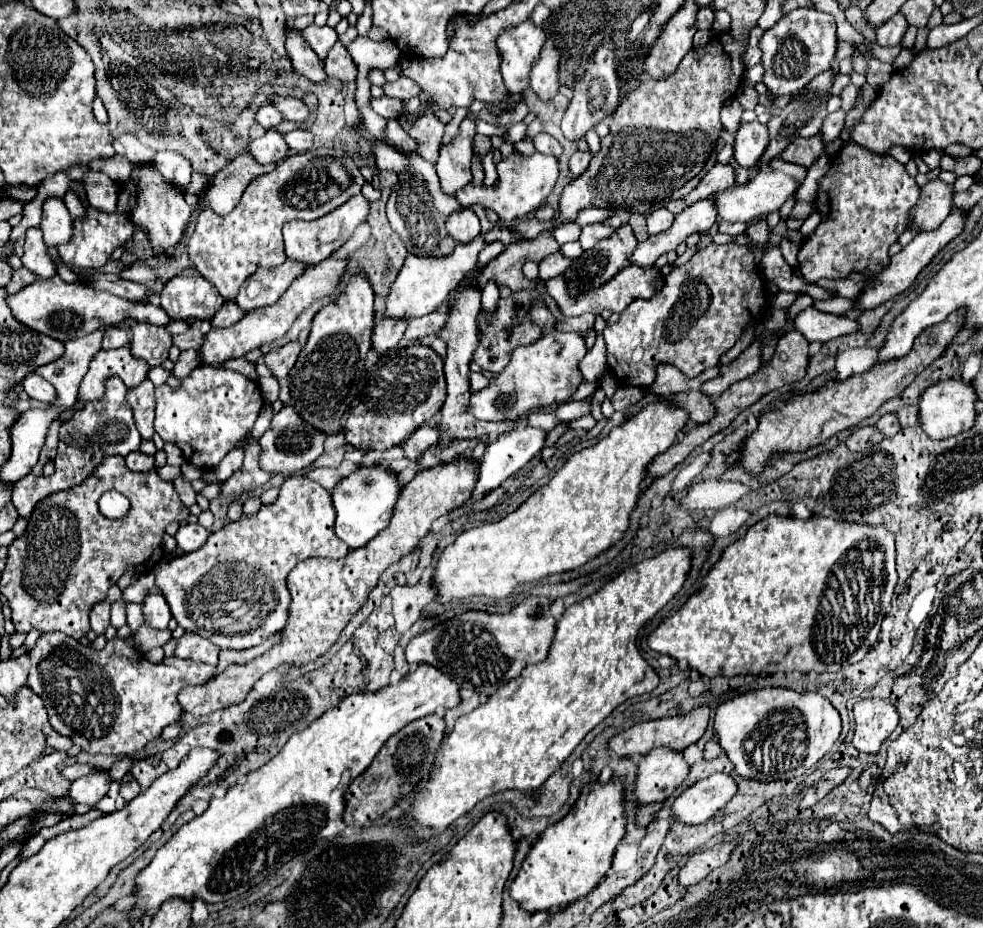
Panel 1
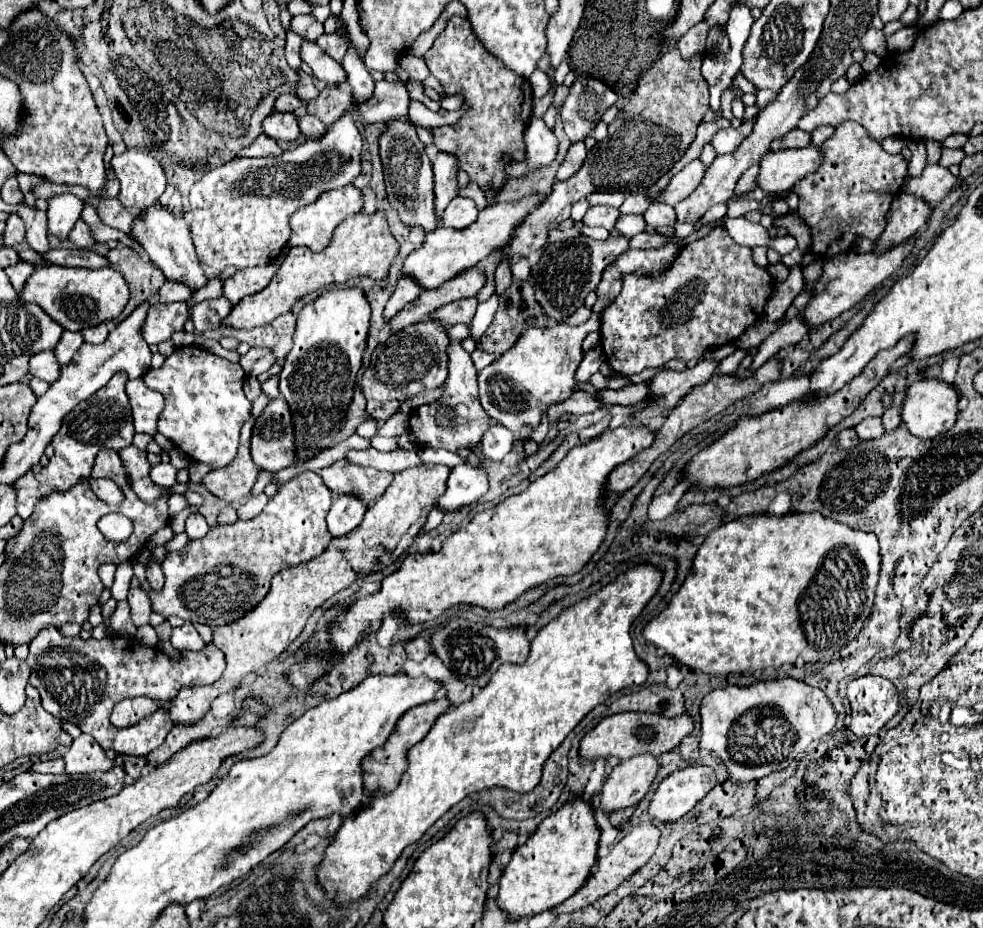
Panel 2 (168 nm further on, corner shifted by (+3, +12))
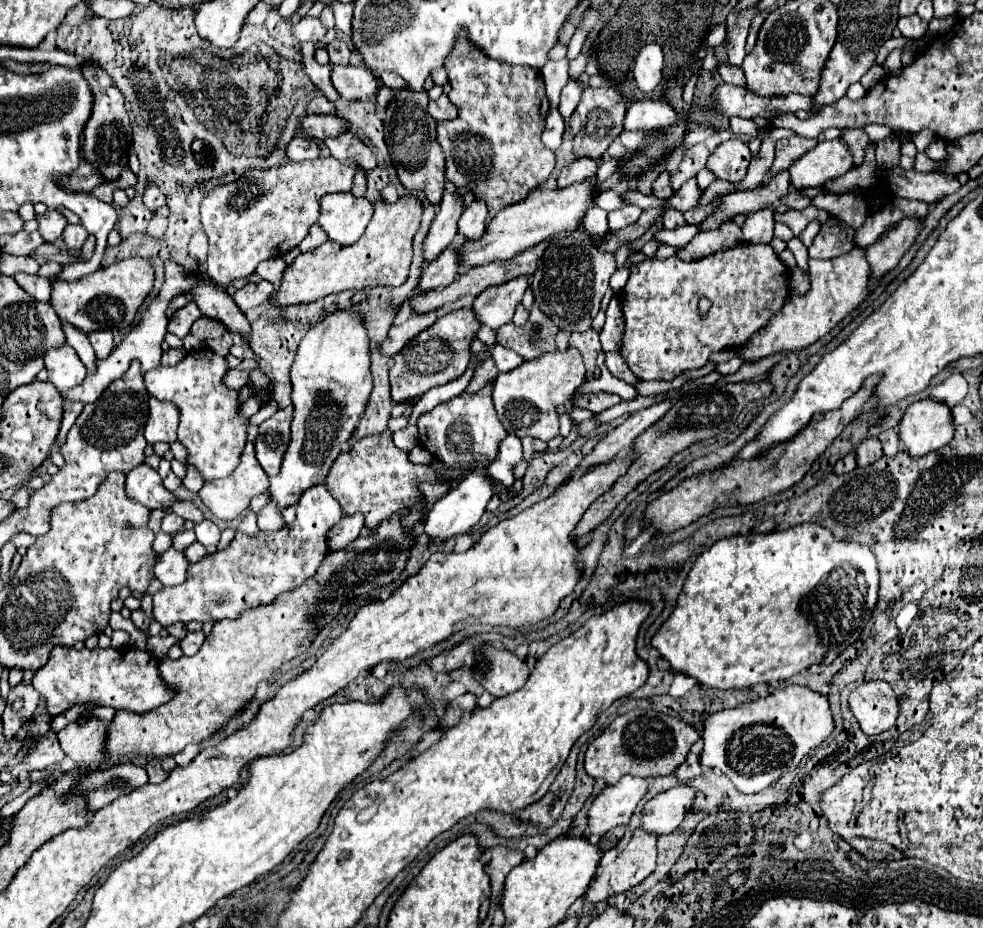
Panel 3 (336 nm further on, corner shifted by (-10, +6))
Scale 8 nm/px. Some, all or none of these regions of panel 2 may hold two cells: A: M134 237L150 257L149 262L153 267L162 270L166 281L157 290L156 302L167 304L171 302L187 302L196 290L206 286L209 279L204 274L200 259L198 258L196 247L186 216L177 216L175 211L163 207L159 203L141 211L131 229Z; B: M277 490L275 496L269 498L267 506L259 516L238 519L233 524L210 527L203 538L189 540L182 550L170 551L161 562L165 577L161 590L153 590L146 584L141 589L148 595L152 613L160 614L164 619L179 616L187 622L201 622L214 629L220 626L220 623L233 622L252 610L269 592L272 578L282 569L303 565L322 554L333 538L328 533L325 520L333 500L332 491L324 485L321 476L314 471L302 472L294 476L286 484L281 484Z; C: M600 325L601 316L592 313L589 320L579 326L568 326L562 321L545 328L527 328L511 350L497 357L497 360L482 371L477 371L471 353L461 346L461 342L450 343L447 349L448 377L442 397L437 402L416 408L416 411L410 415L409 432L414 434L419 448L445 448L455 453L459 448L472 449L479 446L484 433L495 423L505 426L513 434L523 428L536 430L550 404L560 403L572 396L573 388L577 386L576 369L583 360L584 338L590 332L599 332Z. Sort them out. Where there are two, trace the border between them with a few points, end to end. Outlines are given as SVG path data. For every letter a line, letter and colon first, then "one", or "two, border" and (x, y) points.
A: two, border (166, 280), (179, 281), (192, 293)
B: one
C: two, border (479, 371), (476, 379), (478, 384), (478, 401), (495, 422)

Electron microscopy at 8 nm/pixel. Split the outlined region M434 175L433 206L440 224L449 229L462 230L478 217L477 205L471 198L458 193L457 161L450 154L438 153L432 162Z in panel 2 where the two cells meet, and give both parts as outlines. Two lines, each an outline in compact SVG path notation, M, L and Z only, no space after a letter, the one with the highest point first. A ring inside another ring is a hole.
M438 153L432 162L434 175L433 206L435 206L436 217L440 220L448 204L459 196L457 186L457 161L450 154Z
M455 196L445 208L440 224L455 230L468 228L477 220L479 211L476 206L471 198Z

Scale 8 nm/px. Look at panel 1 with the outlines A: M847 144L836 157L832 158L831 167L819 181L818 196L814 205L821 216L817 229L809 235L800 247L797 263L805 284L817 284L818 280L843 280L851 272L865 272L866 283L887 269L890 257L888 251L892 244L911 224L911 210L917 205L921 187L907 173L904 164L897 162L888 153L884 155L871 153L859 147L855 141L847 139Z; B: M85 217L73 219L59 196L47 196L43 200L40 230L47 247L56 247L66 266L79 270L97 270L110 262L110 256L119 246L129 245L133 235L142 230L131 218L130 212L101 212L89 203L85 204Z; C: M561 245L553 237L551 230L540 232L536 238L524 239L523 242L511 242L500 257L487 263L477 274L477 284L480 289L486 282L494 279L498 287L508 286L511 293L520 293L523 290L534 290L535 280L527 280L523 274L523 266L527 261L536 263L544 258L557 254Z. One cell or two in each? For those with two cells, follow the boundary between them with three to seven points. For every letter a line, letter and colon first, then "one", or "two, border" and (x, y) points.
A: one
B: two, border (74, 219), (70, 238), (65, 243), (56, 247)
C: one

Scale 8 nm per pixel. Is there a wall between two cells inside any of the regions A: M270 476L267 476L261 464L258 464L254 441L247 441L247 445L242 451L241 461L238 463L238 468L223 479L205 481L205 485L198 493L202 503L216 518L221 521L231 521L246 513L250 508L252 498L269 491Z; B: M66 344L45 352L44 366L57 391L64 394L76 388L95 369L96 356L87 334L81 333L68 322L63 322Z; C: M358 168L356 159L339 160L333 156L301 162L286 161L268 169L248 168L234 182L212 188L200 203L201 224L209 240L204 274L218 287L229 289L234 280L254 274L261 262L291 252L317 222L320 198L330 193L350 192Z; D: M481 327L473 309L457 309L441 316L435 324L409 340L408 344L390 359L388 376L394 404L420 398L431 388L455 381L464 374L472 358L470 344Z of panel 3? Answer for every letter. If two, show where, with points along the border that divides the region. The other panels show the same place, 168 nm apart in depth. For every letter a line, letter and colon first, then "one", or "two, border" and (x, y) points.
A: one
B: two, border (66, 343), (72, 347), (88, 372)
C: one
D: one

